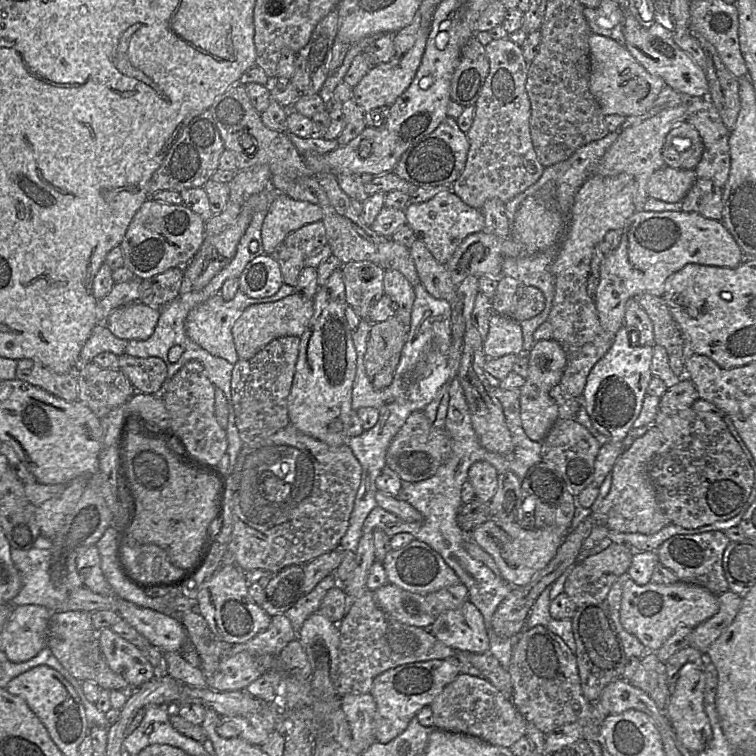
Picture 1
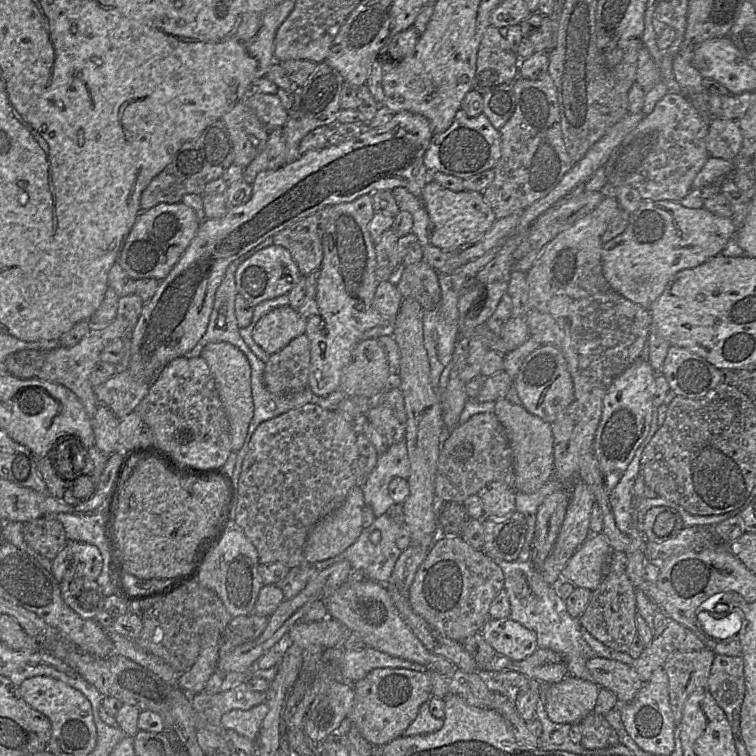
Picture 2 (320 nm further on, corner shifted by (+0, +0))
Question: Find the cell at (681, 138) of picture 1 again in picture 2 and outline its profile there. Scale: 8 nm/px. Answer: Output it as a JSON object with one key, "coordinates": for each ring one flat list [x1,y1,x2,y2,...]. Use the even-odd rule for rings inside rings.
{"coordinates":[[711,118,709,121,706,137,709,156,733,160,741,149,742,140,737,120]]}

